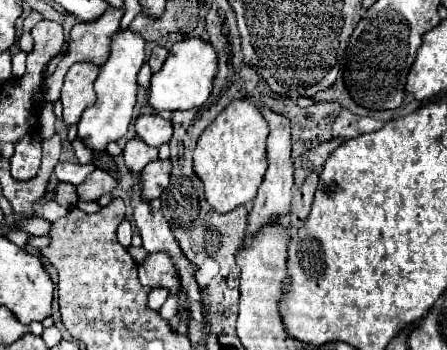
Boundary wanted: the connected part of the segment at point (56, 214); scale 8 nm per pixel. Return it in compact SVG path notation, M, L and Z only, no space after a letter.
M39 199L35 205L33 205L33 215L35 217L41 217L41 219L47 219L47 221L57 221L61 219L63 215L67 215L67 209L57 205L55 201L45 201L45 199Z

